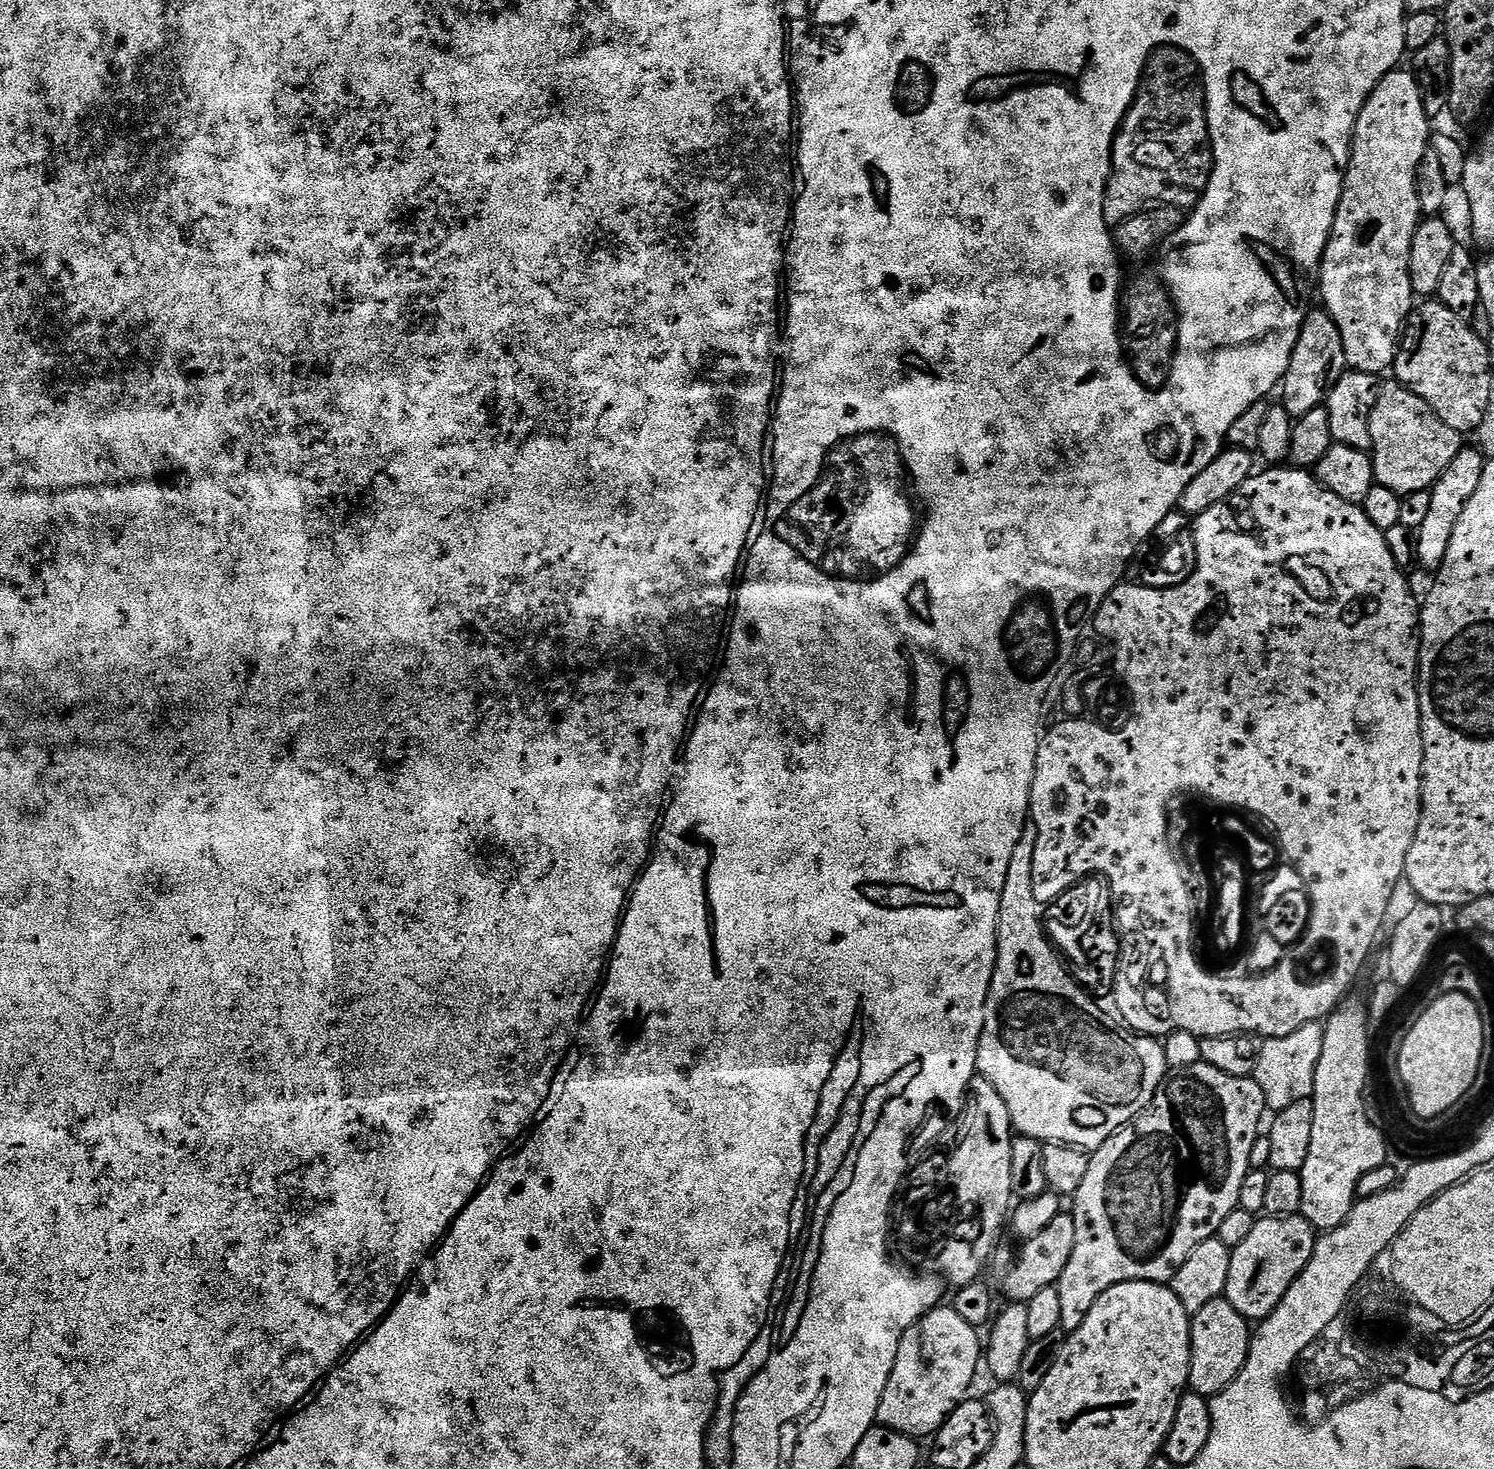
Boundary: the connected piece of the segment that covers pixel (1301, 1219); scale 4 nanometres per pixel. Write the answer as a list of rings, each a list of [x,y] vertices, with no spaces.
[[[1299,1214],[1294,1216],[1265,1215],[1263,1218],[1257,1219],[1250,1234],[1237,1248],[1232,1249],[1230,1278],[1226,1278],[1223,1299],[1228,1300],[1230,1306],[1234,1306],[1234,1310],[1238,1310],[1238,1314],[1242,1314],[1249,1322],[1259,1322],[1266,1319],[1276,1308],[1276,1303],[1284,1297],[1288,1287],[1300,1277],[1300,1272],[1310,1262],[1317,1239],[1317,1229],[1312,1227],[1311,1222],[1305,1216]]]

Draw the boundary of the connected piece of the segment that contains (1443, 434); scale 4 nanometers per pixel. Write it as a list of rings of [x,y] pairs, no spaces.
[[[1399,382],[1385,383],[1378,402],[1370,414],[1372,465],[1376,483],[1401,494],[1427,492],[1450,466],[1450,462],[1466,447],[1465,437],[1458,430],[1450,430],[1418,394]]]

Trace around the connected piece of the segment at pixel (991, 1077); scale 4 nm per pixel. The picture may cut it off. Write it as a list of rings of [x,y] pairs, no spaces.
[[[1029,822],[1022,830],[1022,838],[1018,838],[1018,846],[1014,846],[1014,854],[1010,858],[1010,870],[1006,870],[1006,886],[1002,886],[1000,895],[1000,917],[998,918],[998,930],[996,931],[996,969],[992,971],[992,981],[988,991],[988,1001],[984,1011],[984,1025],[982,1026],[982,1038],[978,1042],[978,1058],[976,1067],[979,1075],[985,1076],[1002,1094],[1002,1102],[1006,1102],[1006,1110],[1010,1110],[1012,1127],[1021,1136],[1029,1136],[1041,1142],[1054,1144],[1073,1144],[1075,1148],[1094,1150],[1106,1142],[1120,1128],[1133,1123],[1136,1117],[1152,1103],[1156,1097],[1156,1091],[1164,1083],[1170,1069],[1166,1062],[1164,1045],[1159,1039],[1150,1036],[1141,1036],[1125,1026],[1119,1019],[1107,1016],[1101,1006],[1080,984],[1077,983],[1073,973],[1066,967],[1065,961],[1058,955],[1052,940],[1045,933],[1045,921],[1042,919],[1042,905],[1034,898],[1034,850],[1038,830],[1035,824]]]

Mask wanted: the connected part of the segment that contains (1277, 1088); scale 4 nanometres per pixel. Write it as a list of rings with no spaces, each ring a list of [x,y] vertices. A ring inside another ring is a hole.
[[[1315,1020],[1306,1022],[1306,1026],[1298,1026],[1298,1030],[1292,1034],[1280,1038],[1269,1036],[1260,1044],[1254,1079],[1258,1086],[1262,1086],[1264,1103],[1273,1113],[1286,1110],[1286,1106],[1311,1097],[1314,1070],[1318,1066],[1318,1058],[1322,1058],[1323,1037],[1324,1024]]]

